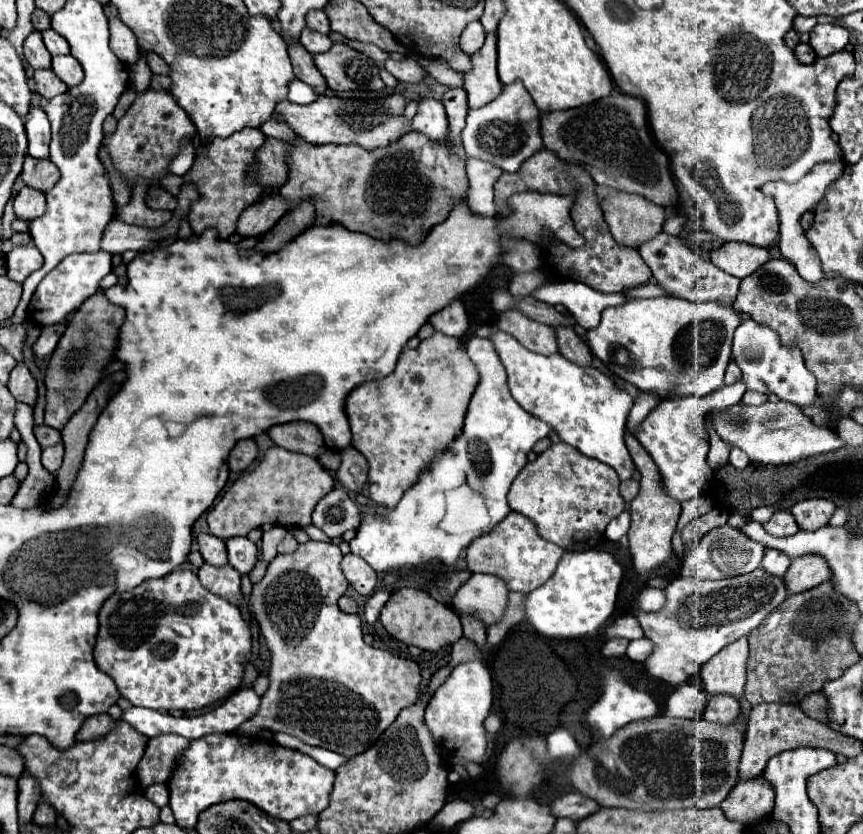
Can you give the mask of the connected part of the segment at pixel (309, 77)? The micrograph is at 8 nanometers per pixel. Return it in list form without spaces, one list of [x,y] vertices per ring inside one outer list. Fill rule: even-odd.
[[[292,43],[288,47],[290,53],[290,61],[294,65],[294,75],[304,81],[306,85],[310,85],[316,93],[324,95],[326,93],[326,81],[322,81],[322,73],[318,73],[312,55],[300,45],[300,43]]]

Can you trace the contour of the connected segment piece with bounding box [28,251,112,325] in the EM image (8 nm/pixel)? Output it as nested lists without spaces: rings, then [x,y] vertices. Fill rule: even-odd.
[[[106,251],[68,255],[38,285],[38,289],[36,289],[36,293],[30,301],[30,307],[28,307],[30,321],[34,321],[38,325],[54,325],[54,323],[64,321],[64,317],[68,313],[76,311],[88,297],[92,297],[98,291],[100,279],[104,275],[108,275],[110,271],[112,271],[112,255],[106,253]]]

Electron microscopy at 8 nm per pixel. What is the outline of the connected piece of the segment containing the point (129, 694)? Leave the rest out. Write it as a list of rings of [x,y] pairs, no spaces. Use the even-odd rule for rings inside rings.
[[[176,569],[176,571],[172,571],[170,575],[166,575],[162,579],[150,579],[150,581],[146,581],[146,583],[142,583],[136,589],[126,591],[126,593],[114,593],[104,603],[104,607],[100,611],[100,631],[98,631],[98,639],[96,639],[96,647],[94,647],[96,665],[114,679],[114,683],[118,685],[120,695],[136,707],[146,707],[146,709],[154,709],[154,711],[170,711],[172,713],[172,711],[200,711],[208,705],[214,705],[218,701],[226,699],[232,691],[238,689],[238,685],[244,679],[244,669],[250,663],[250,657],[252,657],[252,635],[250,635],[250,627],[244,621],[240,609],[236,605],[232,605],[230,601],[210,593],[208,589],[204,589],[198,581],[198,575],[188,571],[188,569]]]

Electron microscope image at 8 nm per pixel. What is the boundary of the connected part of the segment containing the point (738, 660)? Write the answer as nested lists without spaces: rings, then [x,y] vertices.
[[[740,637],[738,641],[726,645],[722,653],[714,655],[700,671],[708,695],[728,693],[740,699],[746,683],[746,659],[748,659],[746,637]]]

